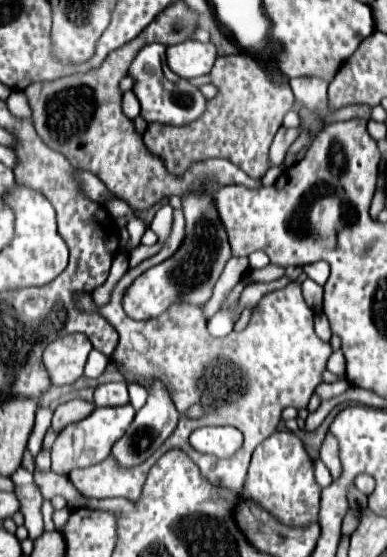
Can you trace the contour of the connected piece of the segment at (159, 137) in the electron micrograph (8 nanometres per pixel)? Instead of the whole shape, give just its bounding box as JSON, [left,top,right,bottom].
[144,52,294,178]

